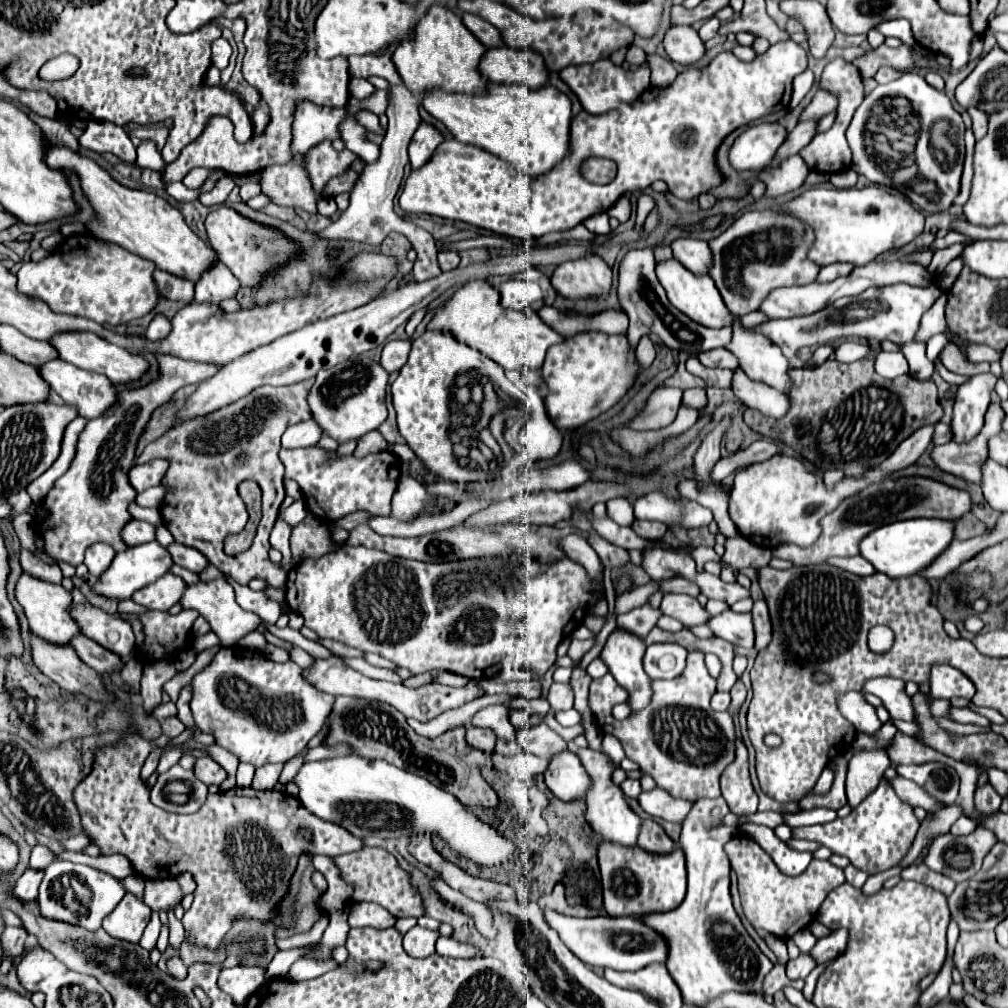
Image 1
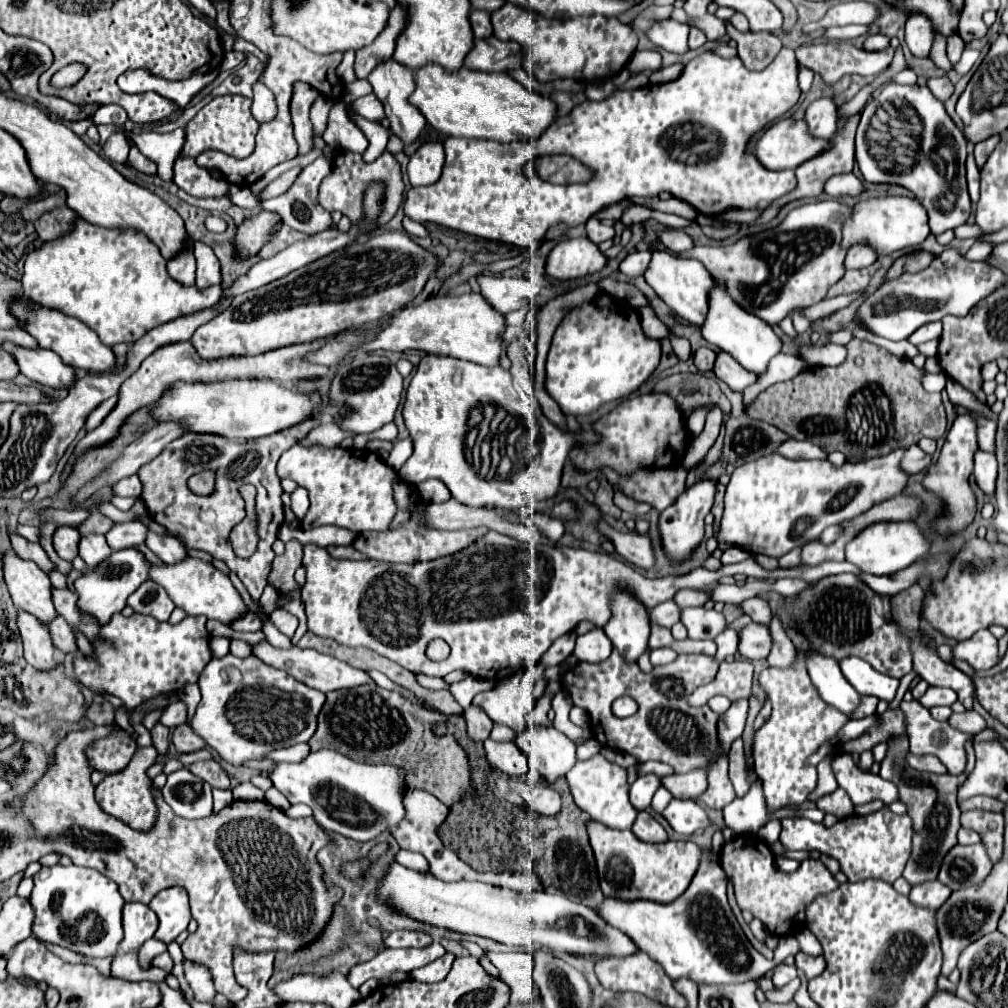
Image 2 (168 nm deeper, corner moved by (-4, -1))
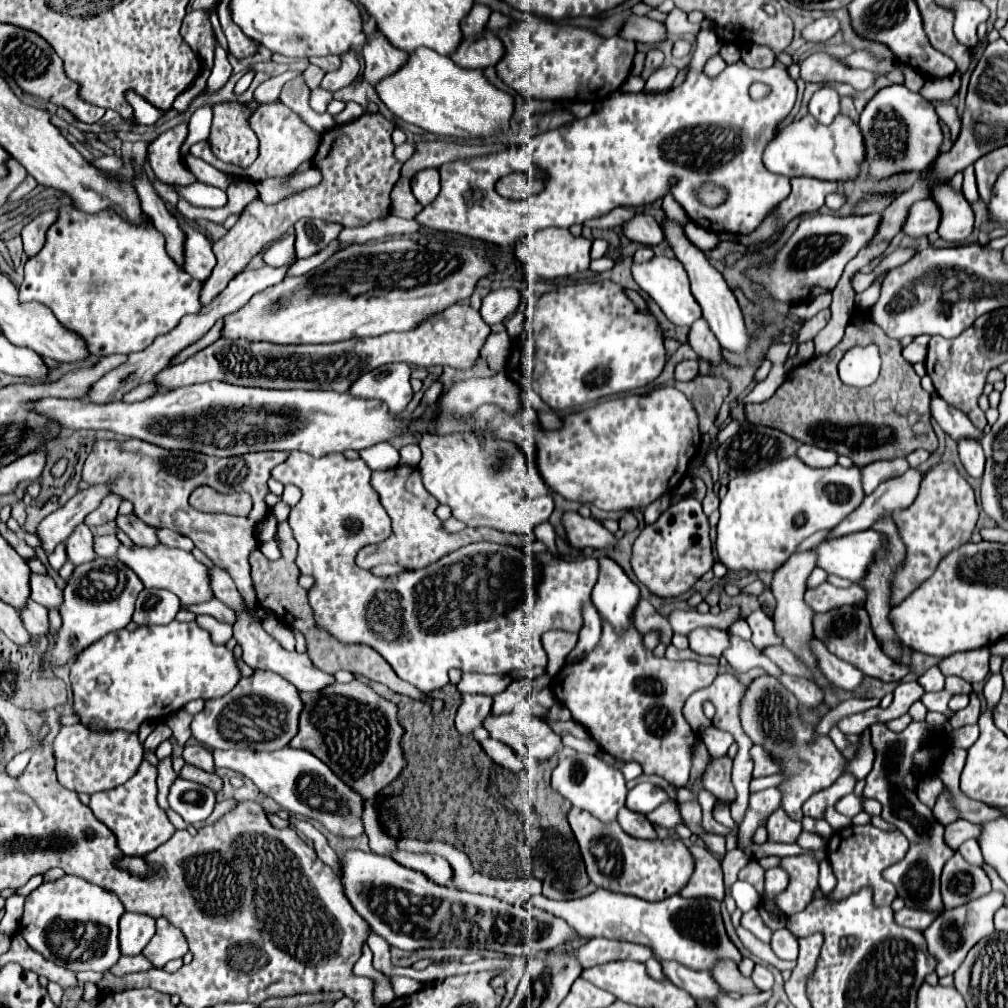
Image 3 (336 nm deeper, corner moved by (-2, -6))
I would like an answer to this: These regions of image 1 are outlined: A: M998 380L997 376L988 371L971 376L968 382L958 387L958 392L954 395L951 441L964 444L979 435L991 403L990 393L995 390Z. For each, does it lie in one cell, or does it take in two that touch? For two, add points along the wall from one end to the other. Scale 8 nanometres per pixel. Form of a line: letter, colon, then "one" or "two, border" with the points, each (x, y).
A: one

